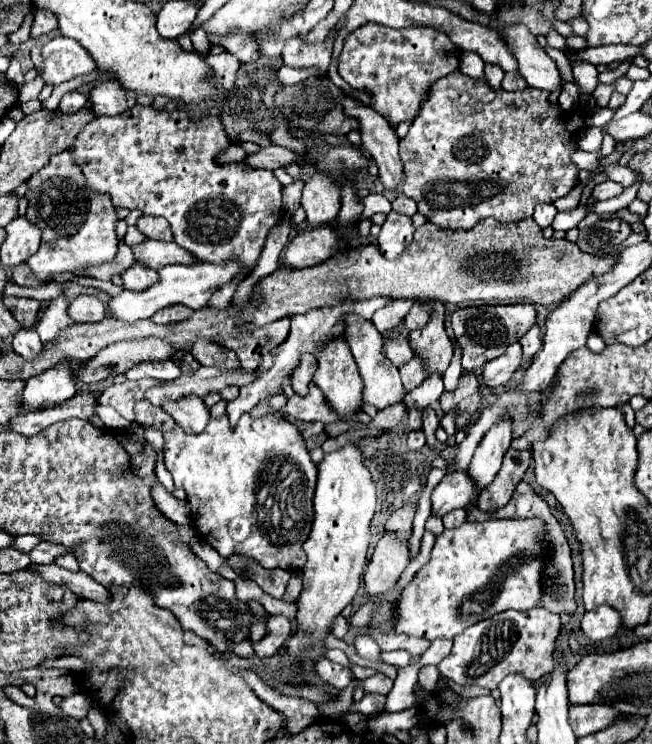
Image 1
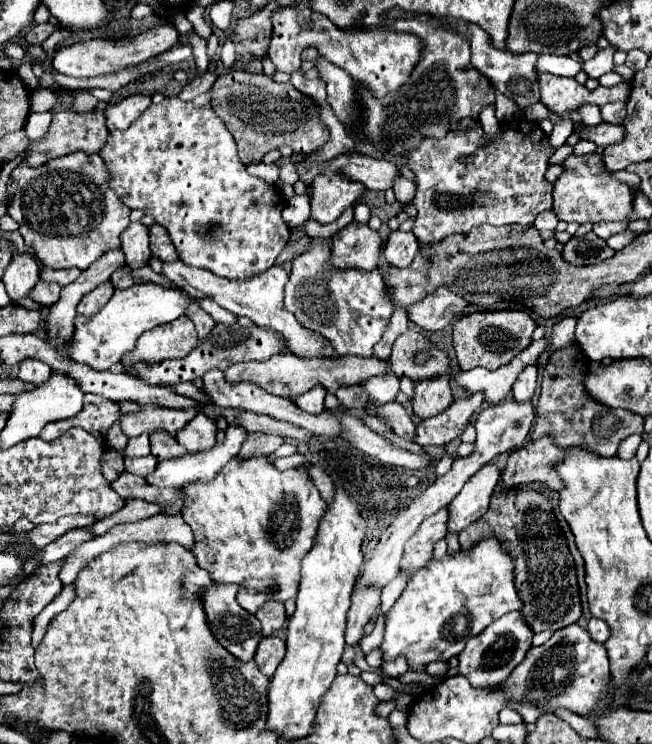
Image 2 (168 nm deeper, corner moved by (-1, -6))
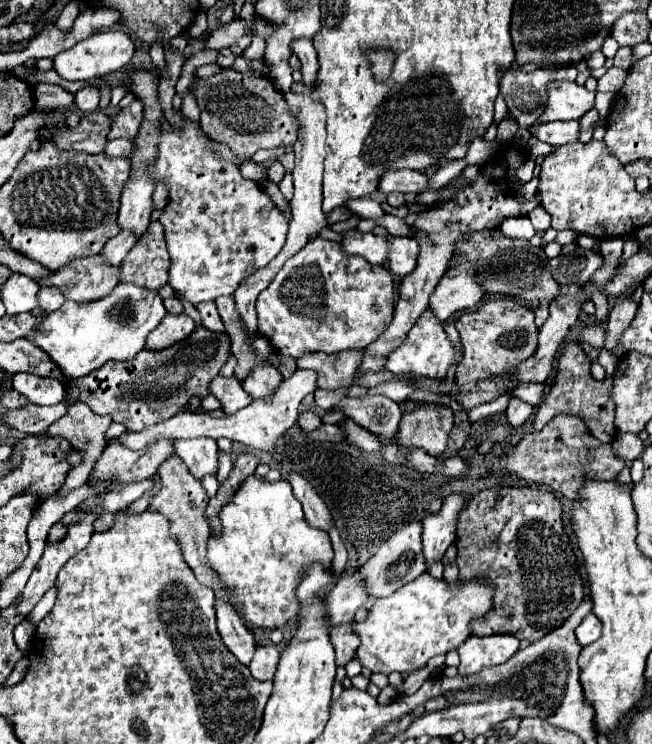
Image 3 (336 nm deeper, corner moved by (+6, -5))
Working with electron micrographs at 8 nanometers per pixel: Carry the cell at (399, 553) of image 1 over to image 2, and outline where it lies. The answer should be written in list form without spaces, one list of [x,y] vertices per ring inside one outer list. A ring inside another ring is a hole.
[[[360,586],[352,594],[352,606],[348,610],[348,626],[346,626],[346,642],[356,644],[362,638],[364,626],[380,608],[380,586]]]

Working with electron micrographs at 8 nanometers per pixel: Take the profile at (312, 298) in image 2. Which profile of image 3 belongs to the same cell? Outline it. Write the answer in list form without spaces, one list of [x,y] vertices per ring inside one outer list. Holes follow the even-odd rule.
[[[317,237],[281,267],[275,281],[257,297],[255,309],[259,321],[257,331],[269,339],[279,355],[297,361],[305,353],[339,353],[365,347],[377,339],[393,319],[395,285],[391,273],[383,265],[371,265],[361,255],[347,255],[339,243]]]

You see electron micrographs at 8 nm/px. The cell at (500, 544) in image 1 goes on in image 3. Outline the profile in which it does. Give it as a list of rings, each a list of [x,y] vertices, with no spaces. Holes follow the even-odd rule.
[[[423,573],[391,597],[377,599],[367,619],[353,623],[353,633],[361,639],[357,659],[361,667],[367,667],[371,673],[413,673],[425,667],[431,657],[457,649],[471,635],[469,621],[489,611],[491,597],[493,589],[481,579],[465,585],[457,583],[457,587],[451,589],[443,579],[437,581],[429,573]]]

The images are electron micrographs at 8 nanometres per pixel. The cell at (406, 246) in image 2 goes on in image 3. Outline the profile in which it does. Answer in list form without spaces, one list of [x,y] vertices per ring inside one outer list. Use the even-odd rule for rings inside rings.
[[[391,237],[391,253],[389,253],[389,271],[395,275],[409,275],[419,257],[419,243],[415,239]]]

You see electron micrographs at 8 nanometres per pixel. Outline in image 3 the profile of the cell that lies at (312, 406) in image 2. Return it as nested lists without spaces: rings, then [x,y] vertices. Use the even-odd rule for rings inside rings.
[[[305,411],[305,413],[301,413],[301,417],[299,417],[297,423],[299,423],[299,427],[301,427],[305,433],[311,433],[311,431],[315,431],[315,429],[321,427],[321,417],[315,415],[313,411]]]

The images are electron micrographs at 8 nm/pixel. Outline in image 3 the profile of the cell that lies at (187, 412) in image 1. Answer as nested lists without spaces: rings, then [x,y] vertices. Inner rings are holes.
[[[181,439],[175,441],[175,451],[197,481],[201,481],[205,475],[215,475],[219,469],[217,443],[213,439]]]

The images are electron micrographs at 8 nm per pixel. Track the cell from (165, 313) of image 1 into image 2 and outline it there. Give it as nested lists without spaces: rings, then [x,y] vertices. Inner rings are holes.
[[[180,316],[174,322],[166,322],[144,332],[134,350],[124,354],[120,360],[120,368],[130,372],[132,366],[140,364],[158,364],[172,358],[184,358],[198,344],[194,324],[188,316]]]

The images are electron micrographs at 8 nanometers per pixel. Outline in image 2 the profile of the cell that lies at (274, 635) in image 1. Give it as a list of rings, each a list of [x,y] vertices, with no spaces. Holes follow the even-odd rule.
[[[278,636],[262,638],[258,644],[258,650],[256,650],[256,656],[254,656],[260,672],[270,678],[276,672],[278,664],[282,662],[284,652],[286,652],[286,644]]]

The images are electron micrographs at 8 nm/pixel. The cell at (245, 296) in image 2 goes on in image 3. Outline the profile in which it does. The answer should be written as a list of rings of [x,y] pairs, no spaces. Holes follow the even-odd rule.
[[[355,349],[355,351],[341,351],[337,355],[307,353],[305,357],[301,357],[297,367],[317,369],[319,387],[333,391],[333,389],[351,387],[359,363],[361,363],[361,349]]]

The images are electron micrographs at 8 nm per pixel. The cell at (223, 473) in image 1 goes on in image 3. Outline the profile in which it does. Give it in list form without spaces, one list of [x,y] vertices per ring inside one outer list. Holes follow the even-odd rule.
[[[253,475],[245,479],[219,517],[223,531],[219,537],[209,537],[209,565],[233,591],[237,605],[245,609],[245,617],[263,629],[277,629],[293,621],[299,613],[295,591],[307,569],[313,563],[325,569],[331,567],[333,547],[329,535],[313,529],[305,521],[301,503],[293,497],[287,481],[265,483]]]

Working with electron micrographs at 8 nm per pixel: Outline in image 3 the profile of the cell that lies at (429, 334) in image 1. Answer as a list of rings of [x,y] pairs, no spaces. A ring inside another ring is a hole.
[[[421,405],[403,415],[399,423],[397,443],[405,451],[423,449],[439,457],[447,449],[447,439],[453,427],[453,411],[443,405]]]

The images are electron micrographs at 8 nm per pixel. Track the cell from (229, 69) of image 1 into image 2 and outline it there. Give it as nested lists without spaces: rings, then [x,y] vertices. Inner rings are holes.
[[[212,90],[202,92],[200,96],[196,96],[196,98],[190,100],[190,102],[182,102],[182,100],[178,100],[178,98],[166,98],[166,100],[162,100],[160,104],[150,104],[150,106],[142,112],[142,116],[136,118],[136,122],[132,122],[126,130],[112,130],[112,132],[108,134],[106,144],[102,146],[102,150],[100,150],[98,154],[100,154],[100,158],[104,160],[106,170],[108,170],[108,174],[110,174],[108,186],[116,192],[116,196],[118,196],[128,208],[132,208],[132,210],[134,210],[134,208],[136,208],[136,210],[142,210],[144,214],[152,216],[160,226],[164,226],[164,228],[168,230],[168,234],[170,234],[170,238],[172,238],[172,242],[174,242],[174,246],[176,246],[176,250],[178,250],[178,256],[180,256],[180,260],[184,260],[184,264],[210,270],[210,272],[214,272],[214,274],[218,274],[218,276],[224,276],[224,278],[228,278],[228,280],[240,280],[240,282],[244,282],[244,280],[248,280],[248,278],[252,278],[252,276],[258,276],[258,274],[266,272],[266,270],[274,264],[274,260],[278,258],[278,254],[282,252],[282,248],[286,246],[286,242],[290,240],[290,228],[288,228],[288,224],[282,220],[282,208],[284,208],[286,200],[284,200],[284,196],[280,198],[276,186],[272,186],[272,184],[264,182],[262,178],[256,178],[256,176],[252,176],[252,174],[246,172],[244,164],[242,164],[240,158],[238,158],[236,142],[234,138],[232,138],[232,134],[224,128],[224,122],[216,116],[216,112],[214,112],[210,100],[212,100]]]

